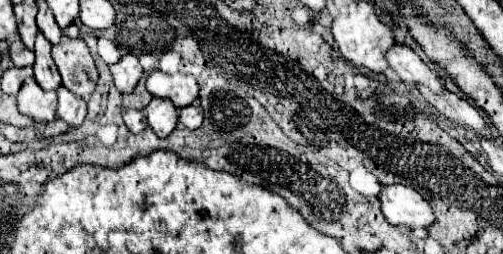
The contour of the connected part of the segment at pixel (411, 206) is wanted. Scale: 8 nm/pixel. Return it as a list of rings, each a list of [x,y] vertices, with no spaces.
[[[384,185],[380,191],[382,213],[392,225],[406,225],[410,229],[426,229],[434,221],[428,201],[412,187]]]

